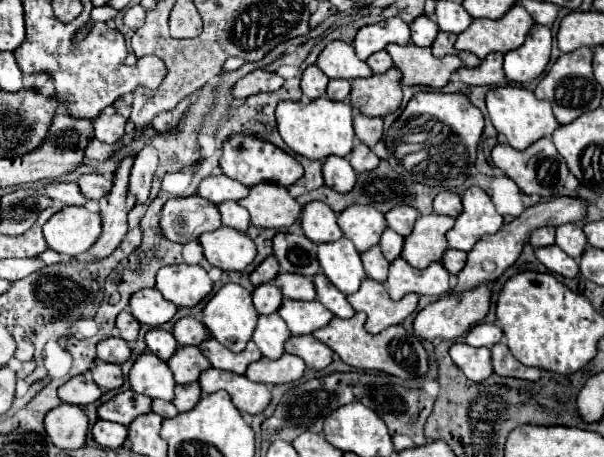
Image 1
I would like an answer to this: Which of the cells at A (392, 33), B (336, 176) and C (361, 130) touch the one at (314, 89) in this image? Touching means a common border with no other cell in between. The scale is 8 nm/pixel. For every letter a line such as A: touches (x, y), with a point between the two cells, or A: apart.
A: apart
B: apart
C: apart

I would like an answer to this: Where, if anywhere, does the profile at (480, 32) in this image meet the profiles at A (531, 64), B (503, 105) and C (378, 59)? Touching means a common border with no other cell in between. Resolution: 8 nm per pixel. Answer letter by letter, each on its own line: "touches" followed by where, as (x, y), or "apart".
A: touches (522, 44)
B: apart
C: apart

